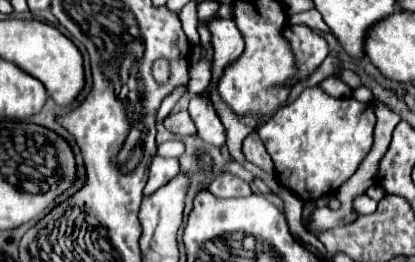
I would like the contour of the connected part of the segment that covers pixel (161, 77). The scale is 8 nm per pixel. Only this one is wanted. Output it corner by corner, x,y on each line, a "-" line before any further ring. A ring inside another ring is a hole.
157,59
151,67
151,73
153,73
153,79
157,83
167,83
169,75
171,75
171,67
169,67
169,61
167,59

